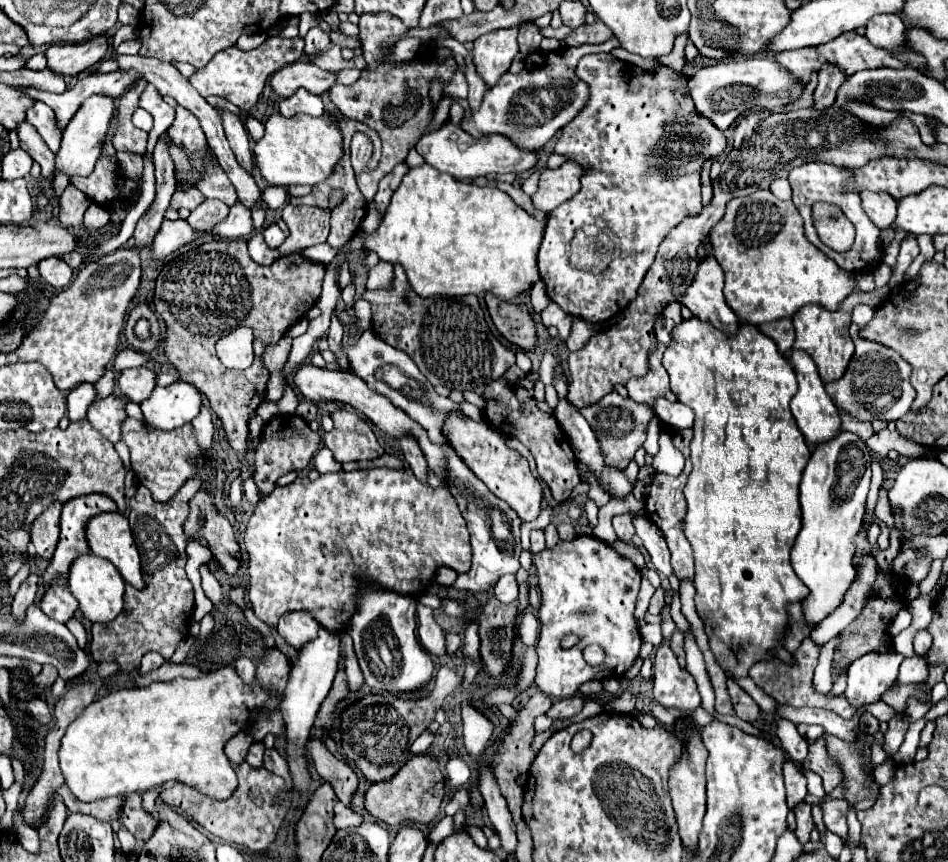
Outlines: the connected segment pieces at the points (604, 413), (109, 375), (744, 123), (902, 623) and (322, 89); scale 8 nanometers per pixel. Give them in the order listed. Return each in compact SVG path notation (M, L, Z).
M616 391L608 393L598 405L580 409L580 413L582 413L582 417L586 417L586 421L594 429L594 433L600 441L602 453L606 457L606 463L612 467L618 467L618 469L626 469L626 465L634 457L636 449L646 441L646 425L654 417L654 411L648 405L640 405L640 403L634 403L632 399L624 399Z
M106 369L106 373L100 377L100 381L96 383L96 391L98 391L98 399L108 397L110 393L114 393L114 371Z
M750 113L750 115L744 115L740 117L740 121L736 123L736 129L734 129L734 147L740 149L740 143L750 135L754 133L754 127L758 125L758 115L756 113Z
M900 609L898 611L898 617L894 619L894 625L890 627L890 635L896 637L900 631L904 631L908 625L912 623L912 615L906 611L906 609Z
M296 61L274 73L270 77L270 87L282 99L300 87L304 87L314 95L322 95L334 85L334 79L336 79L334 73L322 71L310 61Z

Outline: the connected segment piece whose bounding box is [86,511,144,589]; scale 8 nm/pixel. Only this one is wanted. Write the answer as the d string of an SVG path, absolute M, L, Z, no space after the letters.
M118 511L100 513L86 523L86 541L90 551L112 561L122 573L124 581L142 589L144 579L140 571L140 555L132 539L128 517Z

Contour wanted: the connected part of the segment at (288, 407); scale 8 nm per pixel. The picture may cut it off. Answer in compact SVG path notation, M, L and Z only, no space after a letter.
M284 385L284 395L282 395L282 399L276 401L276 405L278 405L278 409L280 409L282 415L294 415L296 413L298 395L292 389L292 385Z

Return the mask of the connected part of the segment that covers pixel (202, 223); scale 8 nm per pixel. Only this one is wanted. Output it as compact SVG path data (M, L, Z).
M206 199L204 203L200 203L188 217L188 223L194 229L210 229L216 223L220 223L226 215L228 215L228 205L218 201L218 199Z

